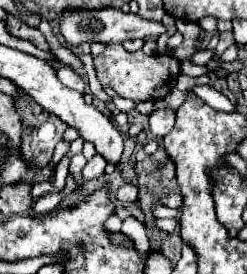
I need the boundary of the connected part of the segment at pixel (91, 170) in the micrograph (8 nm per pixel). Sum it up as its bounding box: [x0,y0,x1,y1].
[82,156,106,182]

